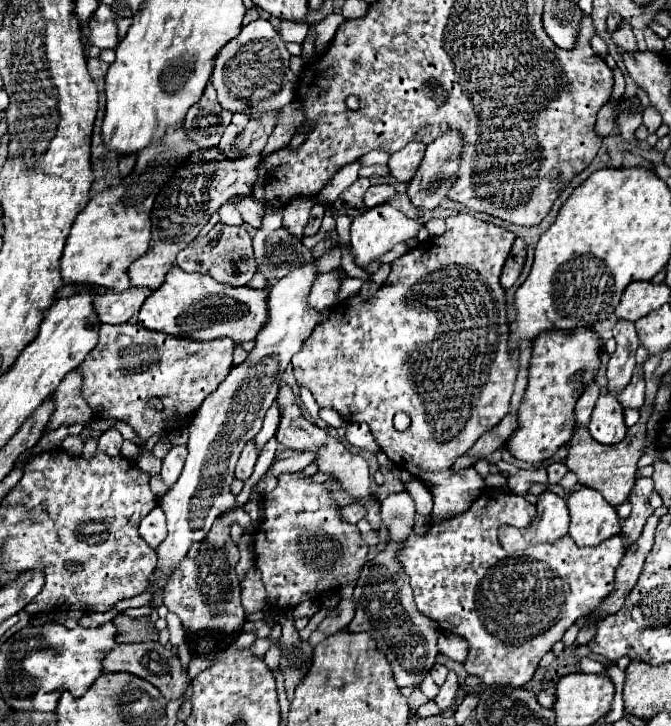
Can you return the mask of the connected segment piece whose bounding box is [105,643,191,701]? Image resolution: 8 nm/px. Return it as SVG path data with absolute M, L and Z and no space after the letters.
M133 643L133 645L117 645L113 651L109 651L109 657L105 657L105 671L109 673L131 673L145 681L151 681L167 701L181 699L189 687L189 673L181 665L179 657L167 649L161 643Z

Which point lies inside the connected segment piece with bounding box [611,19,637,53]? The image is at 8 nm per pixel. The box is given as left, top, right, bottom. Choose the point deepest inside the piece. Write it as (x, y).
(623, 37)

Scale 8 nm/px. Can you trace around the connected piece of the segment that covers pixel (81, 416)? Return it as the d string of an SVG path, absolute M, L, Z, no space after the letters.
M73 369L67 373L67 377L61 381L61 385L55 391L55 413L51 417L51 423L47 427L47 433L57 429L59 425L73 425L73 423L85 423L93 417L93 409L87 405L87 401L81 395L83 387L83 375Z

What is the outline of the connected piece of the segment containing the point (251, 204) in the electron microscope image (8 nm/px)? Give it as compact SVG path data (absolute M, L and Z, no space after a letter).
M251 195L239 197L239 201L235 203L235 207L241 211L245 223L249 223L255 229L261 227L261 221L263 221L263 215L265 215L265 207L257 205L257 201L253 201Z

